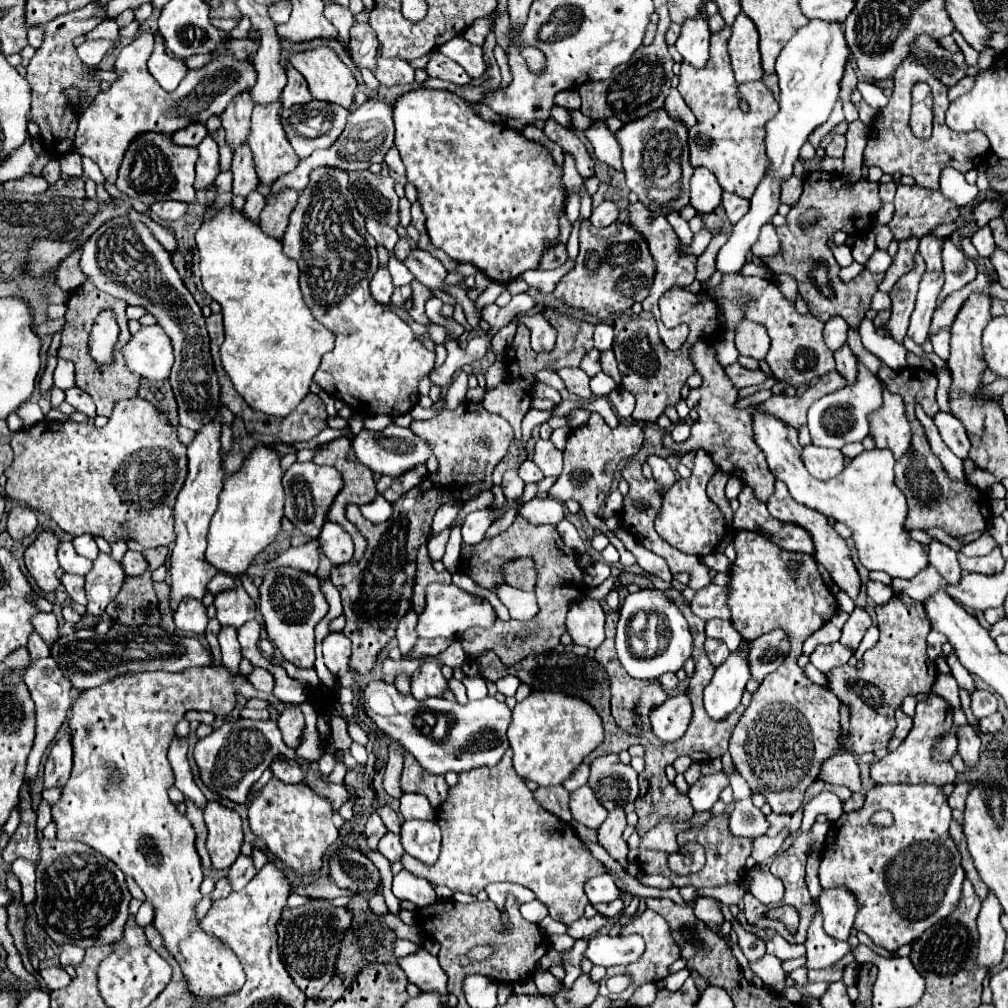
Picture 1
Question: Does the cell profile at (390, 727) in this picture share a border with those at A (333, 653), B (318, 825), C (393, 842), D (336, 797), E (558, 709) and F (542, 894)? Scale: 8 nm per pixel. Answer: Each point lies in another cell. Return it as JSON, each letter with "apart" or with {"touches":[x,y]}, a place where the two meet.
{"A":"apart","B":"apart","C":"apart","D":"apart","E":{"touches":[507,729]},"F":{"touches":[485,765]}}

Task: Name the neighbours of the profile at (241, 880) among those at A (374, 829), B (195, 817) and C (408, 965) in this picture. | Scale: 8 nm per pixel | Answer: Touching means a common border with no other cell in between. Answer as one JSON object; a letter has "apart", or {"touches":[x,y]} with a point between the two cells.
{"A":"apart","B":"apart","C":"apart"}

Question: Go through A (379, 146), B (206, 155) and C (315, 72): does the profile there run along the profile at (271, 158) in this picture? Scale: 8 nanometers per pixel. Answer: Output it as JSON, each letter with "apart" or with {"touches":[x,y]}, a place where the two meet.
{"A":{"touches":[288,172]},"B":"apart","C":"apart"}

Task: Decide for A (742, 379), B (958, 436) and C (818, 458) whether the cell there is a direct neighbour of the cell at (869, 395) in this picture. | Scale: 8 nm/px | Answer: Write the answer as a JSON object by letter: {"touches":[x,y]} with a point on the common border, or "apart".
{"A":"apart","B":"apart","C":{"touches":[825,446]}}

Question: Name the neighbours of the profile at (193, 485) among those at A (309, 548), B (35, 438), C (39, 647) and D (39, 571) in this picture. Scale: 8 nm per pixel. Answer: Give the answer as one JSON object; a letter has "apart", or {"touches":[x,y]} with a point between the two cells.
{"A":"apart","B":{"touches":[178,493]},"C":"apart","D":"apart"}

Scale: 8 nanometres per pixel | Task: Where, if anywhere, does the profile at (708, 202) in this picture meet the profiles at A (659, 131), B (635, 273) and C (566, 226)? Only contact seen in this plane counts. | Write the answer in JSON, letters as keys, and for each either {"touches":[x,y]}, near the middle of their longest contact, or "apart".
{"A":{"touches":[689,185]},"B":"apart","C":"apart"}

